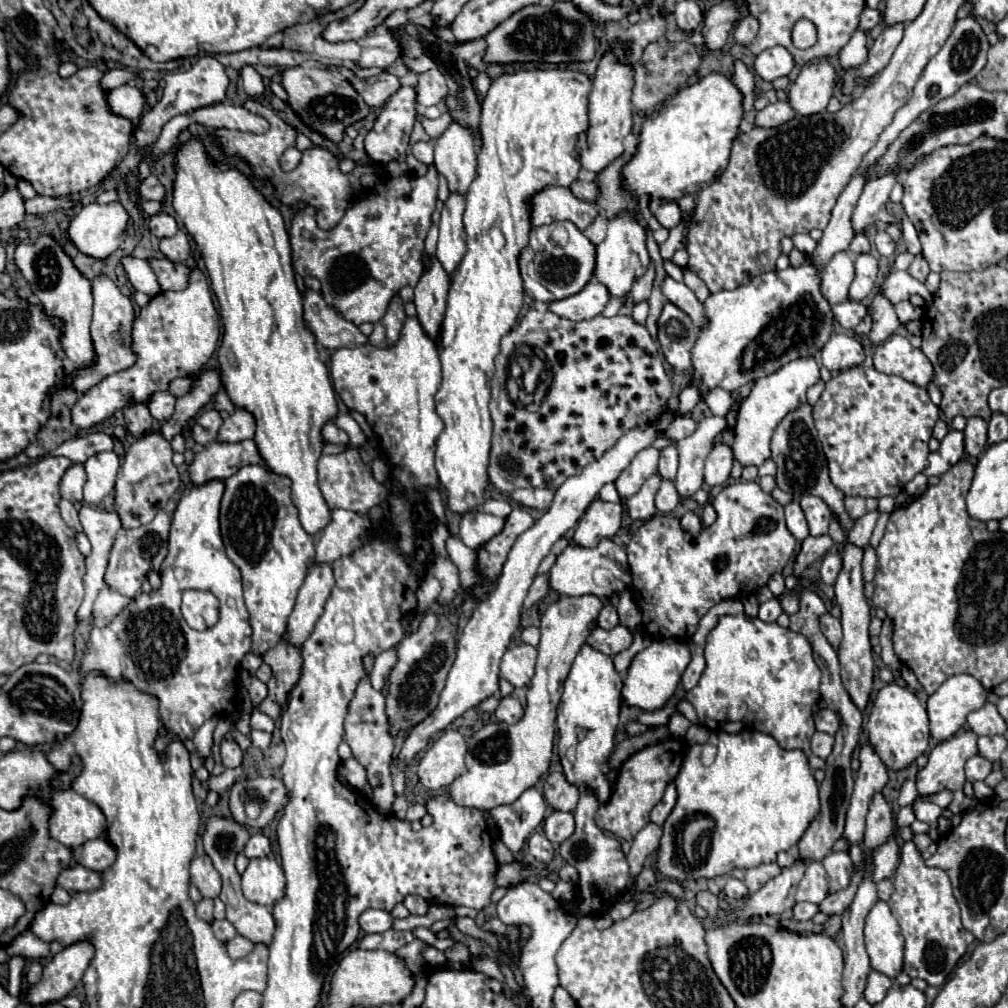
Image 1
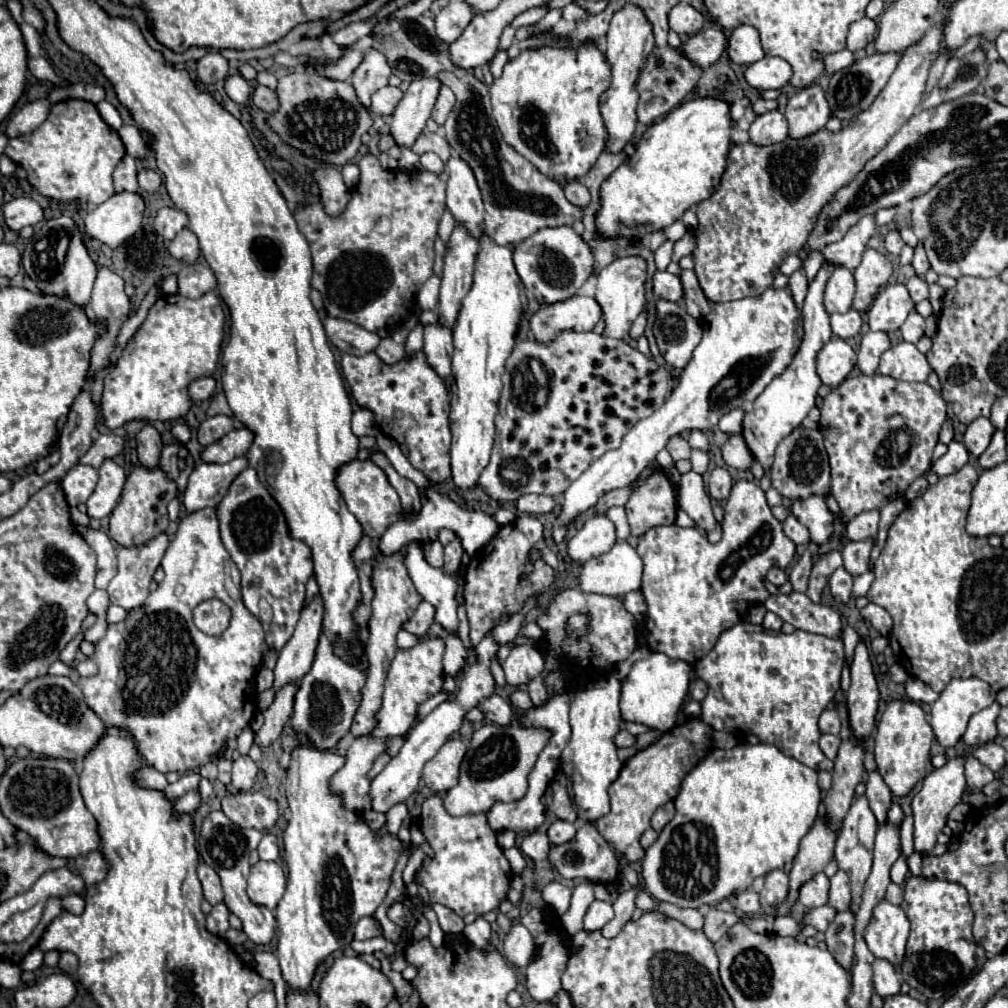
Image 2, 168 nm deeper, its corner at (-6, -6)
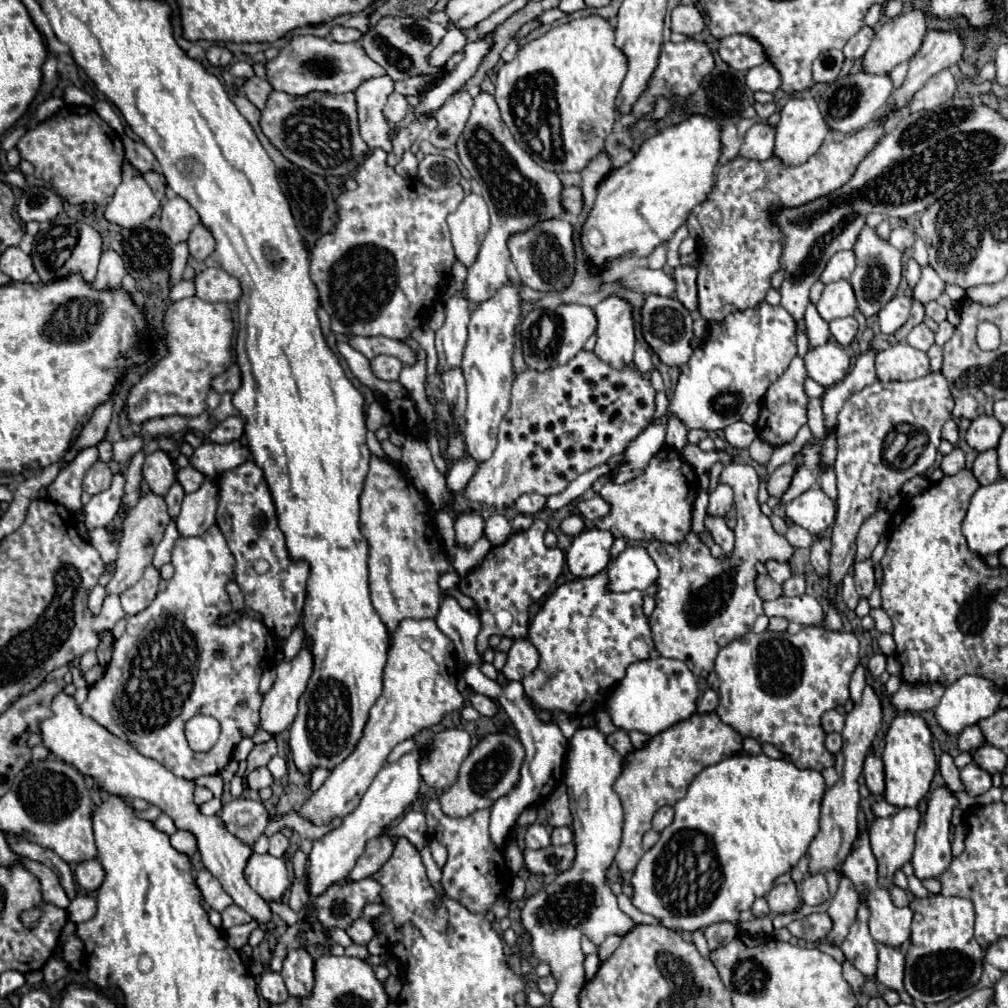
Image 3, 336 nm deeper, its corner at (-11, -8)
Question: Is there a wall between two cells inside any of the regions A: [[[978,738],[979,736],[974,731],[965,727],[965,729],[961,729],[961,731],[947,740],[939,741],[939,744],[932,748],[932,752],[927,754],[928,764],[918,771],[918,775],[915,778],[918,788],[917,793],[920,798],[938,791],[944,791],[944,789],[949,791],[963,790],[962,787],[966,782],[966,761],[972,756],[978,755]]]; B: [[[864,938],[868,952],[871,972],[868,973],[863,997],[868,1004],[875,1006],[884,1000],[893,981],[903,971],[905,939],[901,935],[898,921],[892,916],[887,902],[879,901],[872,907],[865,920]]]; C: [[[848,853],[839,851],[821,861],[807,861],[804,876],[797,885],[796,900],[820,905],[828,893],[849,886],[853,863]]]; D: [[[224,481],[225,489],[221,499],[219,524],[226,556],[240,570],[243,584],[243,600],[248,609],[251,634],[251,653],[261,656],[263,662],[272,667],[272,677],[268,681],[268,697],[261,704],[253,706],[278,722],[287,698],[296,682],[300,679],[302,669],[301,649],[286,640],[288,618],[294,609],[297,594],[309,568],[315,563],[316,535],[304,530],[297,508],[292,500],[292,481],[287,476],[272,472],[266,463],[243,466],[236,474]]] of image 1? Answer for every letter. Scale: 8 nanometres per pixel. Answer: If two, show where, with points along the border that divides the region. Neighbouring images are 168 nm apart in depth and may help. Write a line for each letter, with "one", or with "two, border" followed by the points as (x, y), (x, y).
A: one
B: two, border (871, 970), (874, 969), (883, 973), (892, 981)
C: two, border (821, 860), (824, 871), (828, 876), (829, 892)
D: two, border (284, 636), (276, 645), (268, 649), (261, 656)

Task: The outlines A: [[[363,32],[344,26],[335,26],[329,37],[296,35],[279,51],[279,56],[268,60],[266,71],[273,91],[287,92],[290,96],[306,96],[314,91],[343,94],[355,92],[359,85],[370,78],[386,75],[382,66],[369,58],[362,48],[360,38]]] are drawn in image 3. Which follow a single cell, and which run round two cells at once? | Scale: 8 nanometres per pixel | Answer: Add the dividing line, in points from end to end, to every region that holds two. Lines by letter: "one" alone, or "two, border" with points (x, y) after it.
A: two, border (329, 36), (339, 42), (359, 42)

